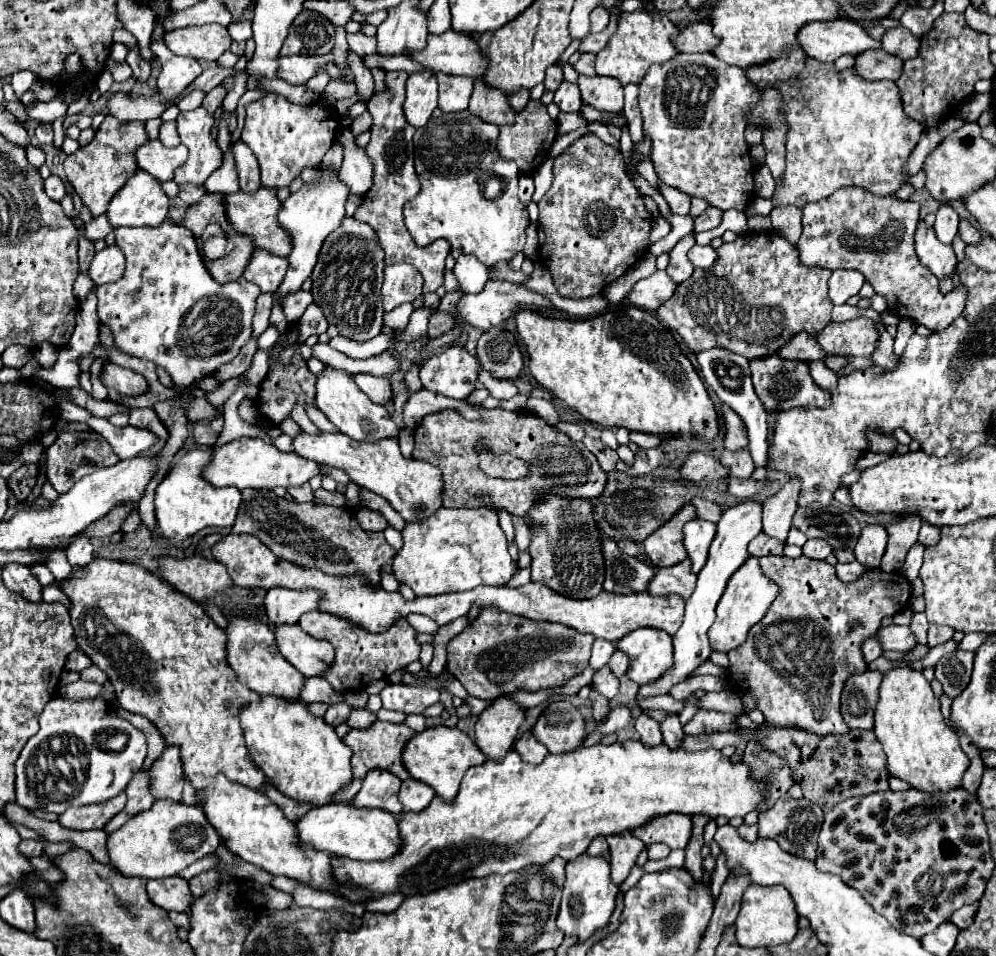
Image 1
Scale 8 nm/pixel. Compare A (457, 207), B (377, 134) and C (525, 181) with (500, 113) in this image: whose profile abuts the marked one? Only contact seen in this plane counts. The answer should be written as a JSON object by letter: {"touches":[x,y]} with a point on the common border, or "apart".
{"A":{"touches":[482,119]},"B":"apart","C":"apart"}

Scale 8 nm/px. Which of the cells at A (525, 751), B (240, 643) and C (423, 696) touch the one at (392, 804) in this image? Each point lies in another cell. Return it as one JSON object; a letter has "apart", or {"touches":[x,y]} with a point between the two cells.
{"A":"apart","B":"apart","C":"apart"}

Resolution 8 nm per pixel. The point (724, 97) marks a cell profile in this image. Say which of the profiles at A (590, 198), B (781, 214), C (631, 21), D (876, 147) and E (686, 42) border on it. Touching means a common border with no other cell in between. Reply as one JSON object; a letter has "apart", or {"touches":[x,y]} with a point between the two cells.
{"A":{"touches":[651,143]},"B":"apart","C":{"touches":[655,64]},"D":{"touches":[752,81]},"E":{"touches":[695,52]}}

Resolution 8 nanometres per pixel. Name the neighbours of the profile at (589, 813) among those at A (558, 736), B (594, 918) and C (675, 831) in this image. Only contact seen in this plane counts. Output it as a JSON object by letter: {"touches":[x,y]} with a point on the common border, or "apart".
{"A":{"touches":[561,753]},"B":{"touches":[577,856]},"C":{"touches":[659,817]}}

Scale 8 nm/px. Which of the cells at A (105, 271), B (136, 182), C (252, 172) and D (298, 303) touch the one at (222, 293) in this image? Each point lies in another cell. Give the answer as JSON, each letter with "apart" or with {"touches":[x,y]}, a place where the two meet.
{"A":{"touches":[124,269]},"B":{"touches":[140,226]},"C":"apart","D":"apart"}

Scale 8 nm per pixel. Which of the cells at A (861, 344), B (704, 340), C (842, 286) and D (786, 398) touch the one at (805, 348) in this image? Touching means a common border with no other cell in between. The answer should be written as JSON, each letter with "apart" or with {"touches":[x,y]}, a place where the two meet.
{"A":{"touches":[820,345]},"B":{"touches":[792,335]},"C":"apart","D":{"touches":[791,359]}}

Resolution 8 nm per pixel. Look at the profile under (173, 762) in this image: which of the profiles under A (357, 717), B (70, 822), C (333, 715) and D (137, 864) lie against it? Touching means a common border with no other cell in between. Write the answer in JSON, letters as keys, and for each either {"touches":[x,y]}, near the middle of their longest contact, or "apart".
{"A":"apart","B":"apart","C":"apart","D":{"touches":[168,798]}}

